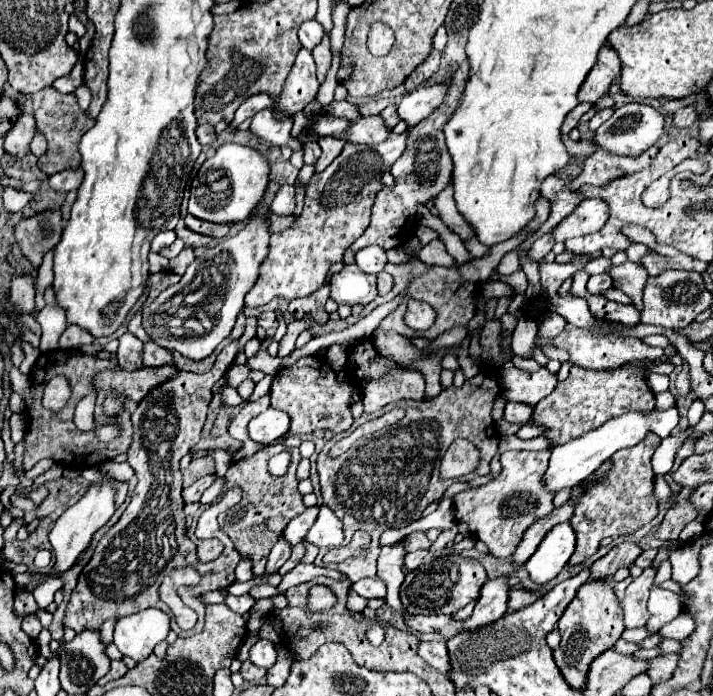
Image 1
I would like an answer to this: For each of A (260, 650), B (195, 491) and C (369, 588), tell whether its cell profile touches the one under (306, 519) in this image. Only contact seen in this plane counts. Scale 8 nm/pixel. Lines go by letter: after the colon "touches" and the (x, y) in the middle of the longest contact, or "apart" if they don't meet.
A: apart
B: apart
C: apart

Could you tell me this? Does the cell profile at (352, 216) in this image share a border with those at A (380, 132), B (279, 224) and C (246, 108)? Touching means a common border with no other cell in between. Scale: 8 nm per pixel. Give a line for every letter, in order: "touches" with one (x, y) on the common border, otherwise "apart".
A: touches (368, 143)
B: touches (286, 229)
C: apart

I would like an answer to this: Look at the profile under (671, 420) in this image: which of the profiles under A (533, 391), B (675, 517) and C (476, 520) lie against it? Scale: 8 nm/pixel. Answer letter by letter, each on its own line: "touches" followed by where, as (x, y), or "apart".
A: apart
B: apart
C: touches (543, 476)

